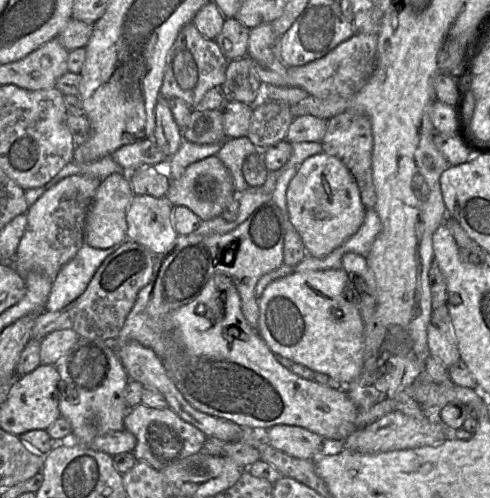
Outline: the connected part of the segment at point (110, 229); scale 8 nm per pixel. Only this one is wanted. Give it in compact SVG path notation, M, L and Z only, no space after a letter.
M113 173L101 181L86 218L85 243L99 249L122 243L126 239L126 214L133 197L128 173Z

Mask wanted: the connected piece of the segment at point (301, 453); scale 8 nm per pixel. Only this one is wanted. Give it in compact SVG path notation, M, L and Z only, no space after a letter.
M275 425L268 429L267 438L274 448L300 459L314 460L324 447L320 435L300 426Z

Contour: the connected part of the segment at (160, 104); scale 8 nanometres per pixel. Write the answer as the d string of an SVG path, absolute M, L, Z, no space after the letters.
M160 96L155 107L155 131L150 139L155 141L167 159L178 151L183 141L182 130L173 118L168 100Z

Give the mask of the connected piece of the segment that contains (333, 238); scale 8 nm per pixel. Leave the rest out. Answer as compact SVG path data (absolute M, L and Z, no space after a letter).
M324 151L301 163L289 182L286 198L290 225L299 233L307 254L315 258L341 246L364 222L366 208L356 179L339 158Z

